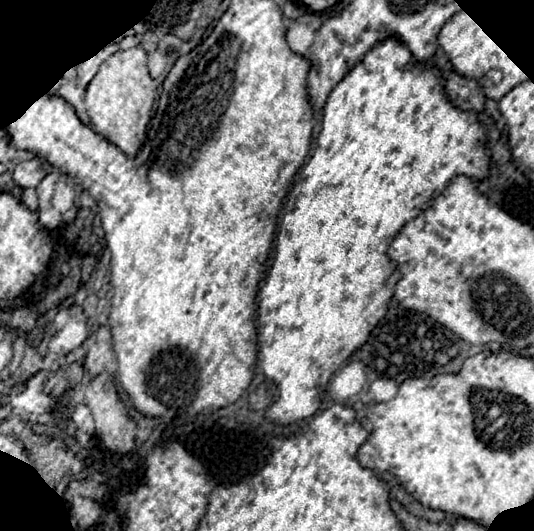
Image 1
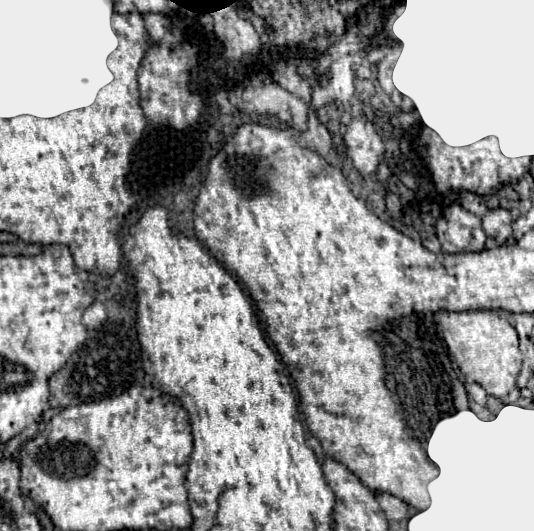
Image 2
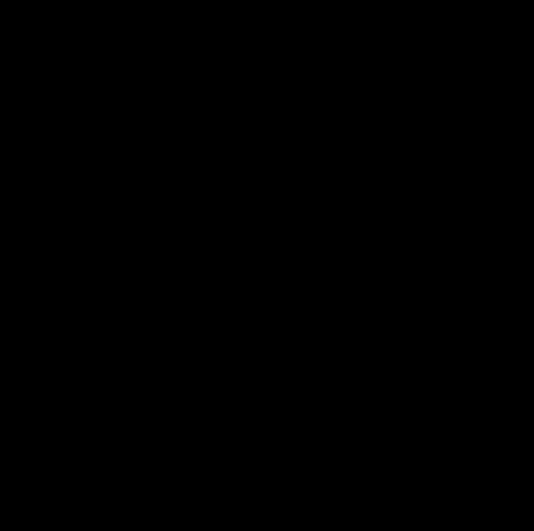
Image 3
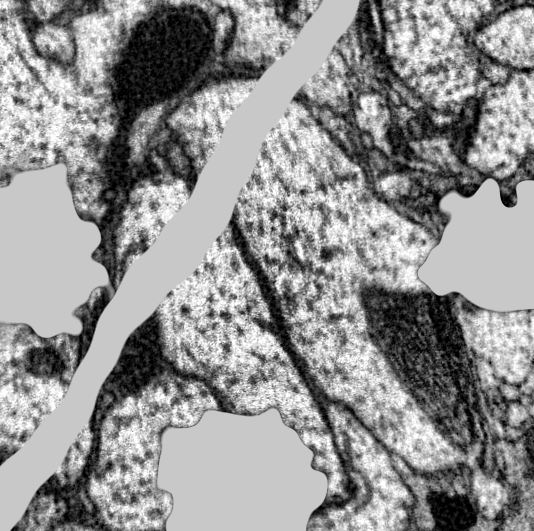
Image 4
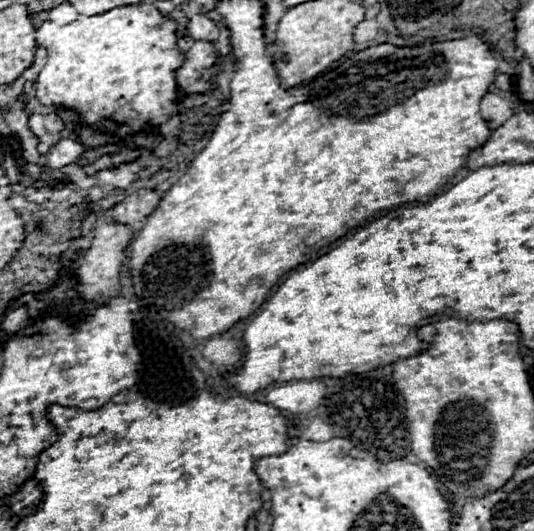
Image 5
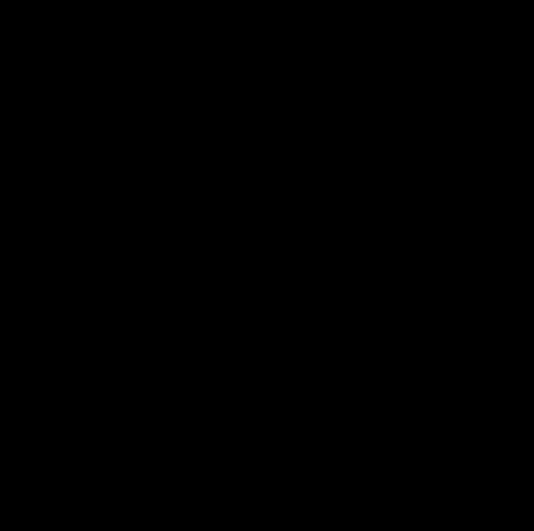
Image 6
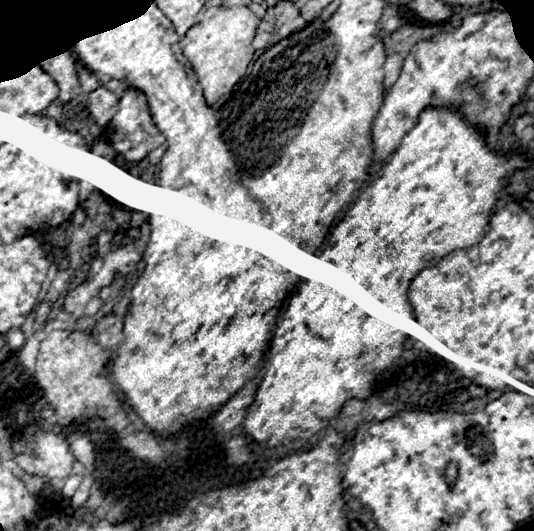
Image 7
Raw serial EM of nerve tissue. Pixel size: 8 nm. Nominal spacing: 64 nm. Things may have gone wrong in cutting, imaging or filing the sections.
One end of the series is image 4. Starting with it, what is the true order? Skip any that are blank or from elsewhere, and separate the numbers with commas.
4, 7, 2, 1, 5

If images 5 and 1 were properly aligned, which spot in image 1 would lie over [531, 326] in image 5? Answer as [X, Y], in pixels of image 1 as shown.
[475, 172]

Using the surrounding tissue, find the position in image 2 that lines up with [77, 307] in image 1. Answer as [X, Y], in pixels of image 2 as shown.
[371, 164]

